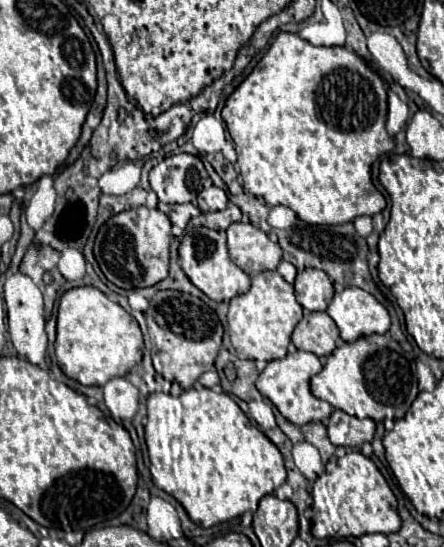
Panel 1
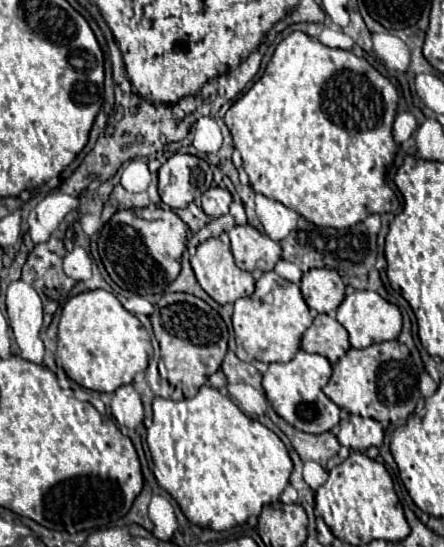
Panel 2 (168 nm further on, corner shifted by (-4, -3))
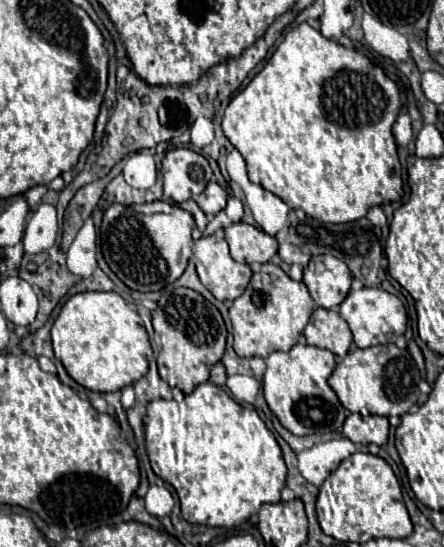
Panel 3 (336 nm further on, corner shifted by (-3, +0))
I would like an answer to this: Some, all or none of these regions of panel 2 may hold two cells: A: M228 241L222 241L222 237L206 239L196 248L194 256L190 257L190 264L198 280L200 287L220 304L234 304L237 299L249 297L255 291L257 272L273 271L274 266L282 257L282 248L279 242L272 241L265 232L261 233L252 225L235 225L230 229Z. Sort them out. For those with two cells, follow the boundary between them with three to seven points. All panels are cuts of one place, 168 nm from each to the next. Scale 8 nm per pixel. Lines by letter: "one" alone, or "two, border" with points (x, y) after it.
A: two, border (231, 243), (230, 249), (235, 263), (253, 274)

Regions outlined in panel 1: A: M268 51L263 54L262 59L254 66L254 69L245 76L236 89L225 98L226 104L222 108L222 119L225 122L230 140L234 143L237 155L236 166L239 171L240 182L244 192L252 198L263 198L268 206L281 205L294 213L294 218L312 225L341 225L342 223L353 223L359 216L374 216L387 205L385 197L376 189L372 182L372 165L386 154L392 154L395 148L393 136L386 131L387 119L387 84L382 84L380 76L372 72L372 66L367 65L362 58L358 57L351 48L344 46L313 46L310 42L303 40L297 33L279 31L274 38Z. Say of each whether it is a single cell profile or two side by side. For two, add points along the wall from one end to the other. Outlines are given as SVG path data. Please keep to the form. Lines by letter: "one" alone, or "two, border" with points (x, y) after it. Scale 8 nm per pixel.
A: one

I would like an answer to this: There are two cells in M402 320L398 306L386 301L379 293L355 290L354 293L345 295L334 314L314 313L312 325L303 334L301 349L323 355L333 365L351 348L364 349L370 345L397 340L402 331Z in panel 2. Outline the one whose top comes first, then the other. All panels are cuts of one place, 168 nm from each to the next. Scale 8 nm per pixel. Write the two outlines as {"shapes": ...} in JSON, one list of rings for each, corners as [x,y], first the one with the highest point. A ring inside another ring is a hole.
{"shapes":[[[[355,290],[345,295],[335,309],[335,319],[348,331],[351,348],[364,349],[370,345],[397,340],[402,331],[402,313],[398,306],[386,301],[379,293],[369,290]]],[[[314,313],[312,325],[303,334],[301,349],[308,353],[323,355],[331,365],[336,364],[351,349],[348,331],[335,319],[334,314]]]]}

